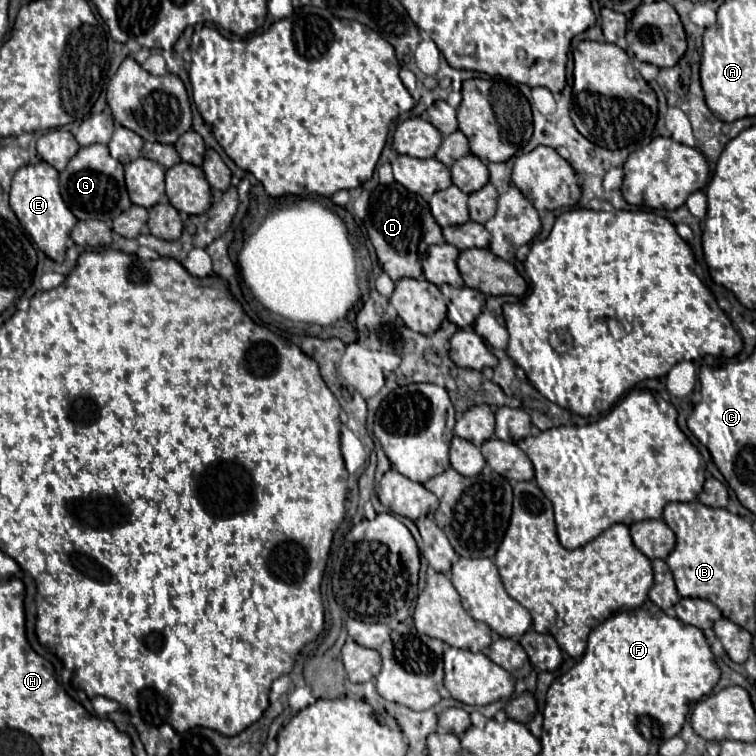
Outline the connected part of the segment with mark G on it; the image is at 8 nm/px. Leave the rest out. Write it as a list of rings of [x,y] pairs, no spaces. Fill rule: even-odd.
[[[88,145],[78,149],[68,167],[60,173],[60,193],[76,219],[100,219],[110,223],[118,213],[132,205],[124,185],[122,163],[108,153],[106,145]]]

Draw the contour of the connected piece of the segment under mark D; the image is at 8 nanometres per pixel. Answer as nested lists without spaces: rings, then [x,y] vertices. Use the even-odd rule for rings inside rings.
[[[398,183],[390,185],[378,185],[370,195],[370,207],[368,217],[364,219],[368,237],[376,249],[378,261],[384,269],[384,273],[392,281],[400,281],[404,277],[422,279],[422,265],[420,265],[420,241],[444,241],[440,225],[434,221],[428,203],[416,195],[404,189]]]

